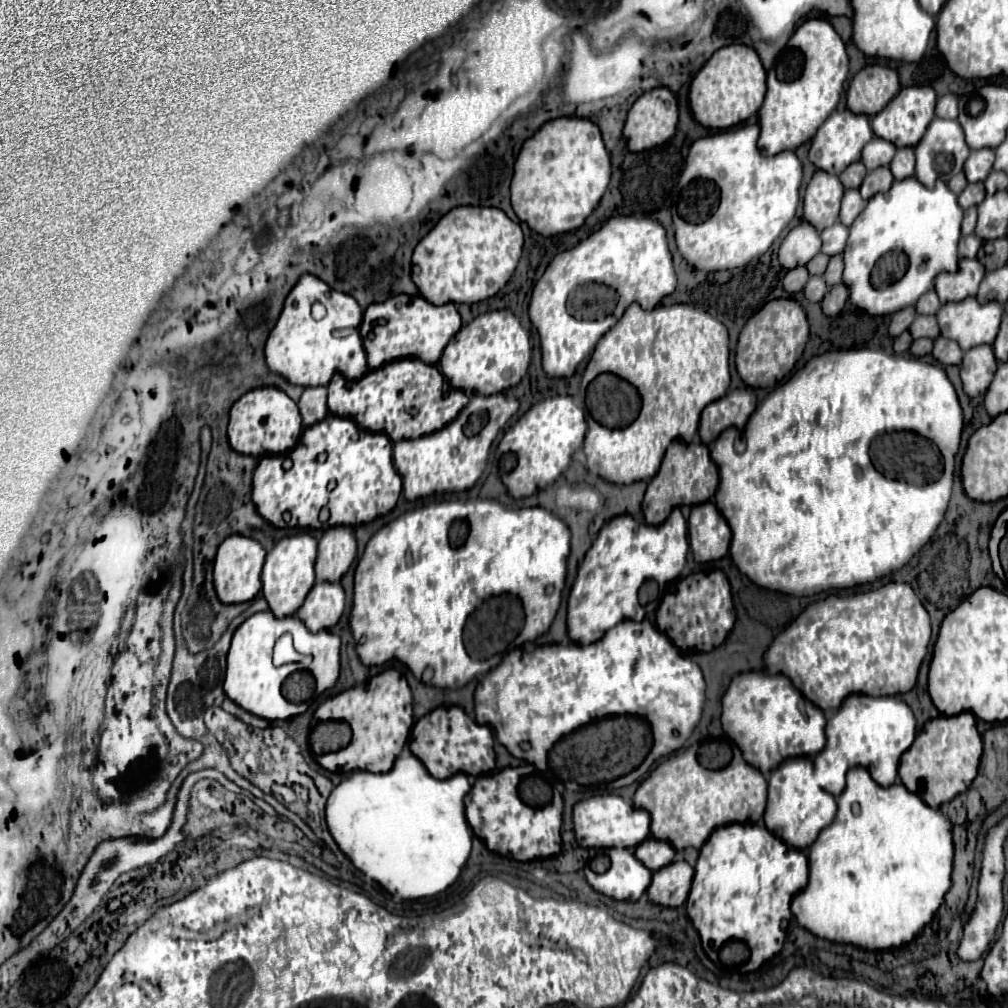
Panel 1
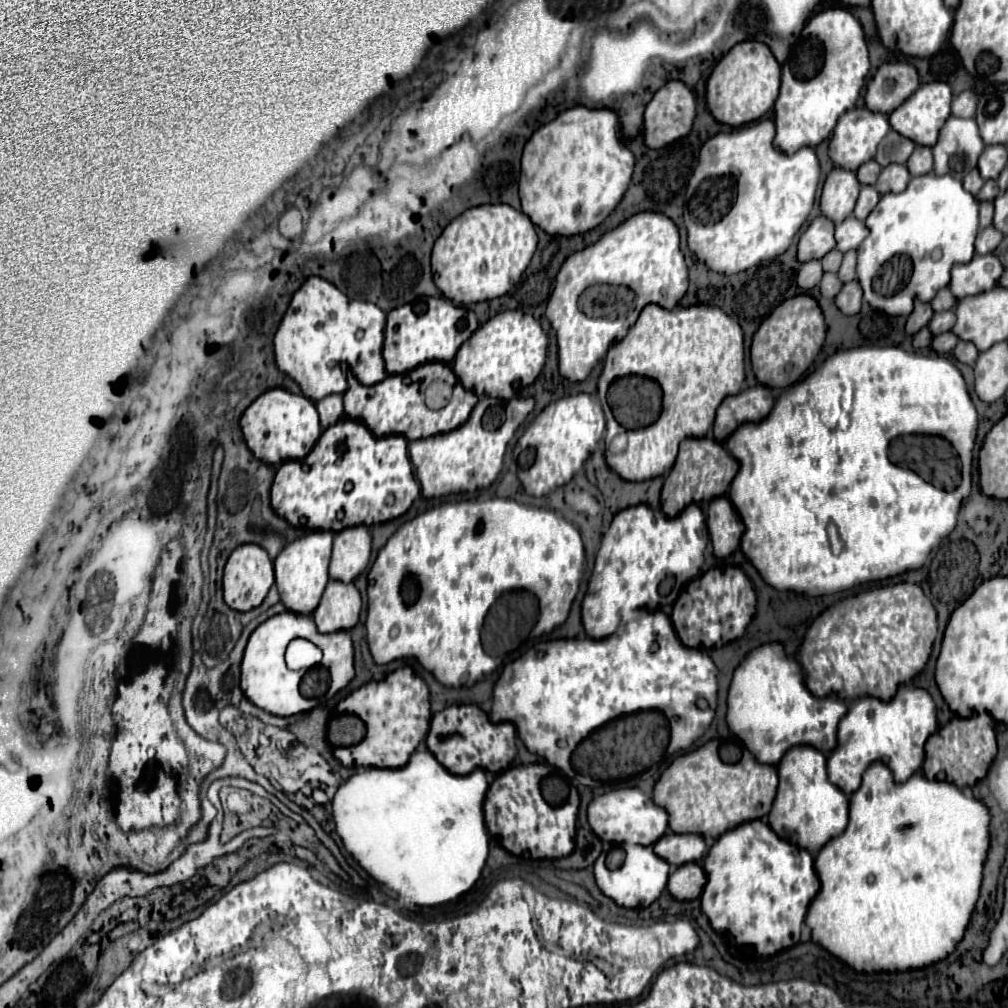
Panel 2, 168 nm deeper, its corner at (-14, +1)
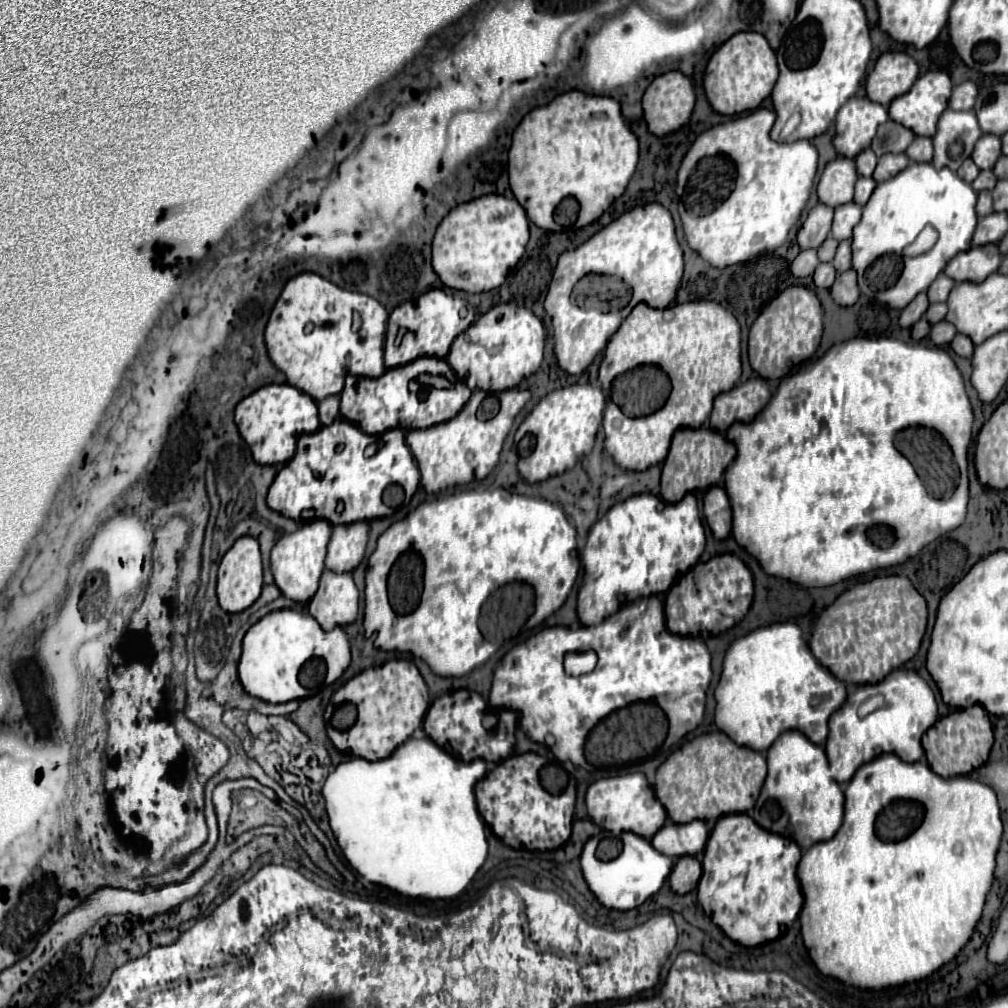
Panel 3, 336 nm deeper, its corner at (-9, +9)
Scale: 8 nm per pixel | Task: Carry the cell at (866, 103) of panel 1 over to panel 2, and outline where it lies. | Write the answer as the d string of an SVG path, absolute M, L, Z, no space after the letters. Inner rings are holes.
M907 62L881 64L871 78L865 94L865 106L871 112L889 114L901 106L919 88L915 66Z

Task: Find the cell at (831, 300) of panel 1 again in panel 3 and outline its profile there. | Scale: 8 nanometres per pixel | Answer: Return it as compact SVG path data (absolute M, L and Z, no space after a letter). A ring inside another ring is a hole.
M848 270L836 276L832 290L832 298L840 306L852 306L858 300L858 284L856 284L856 272Z

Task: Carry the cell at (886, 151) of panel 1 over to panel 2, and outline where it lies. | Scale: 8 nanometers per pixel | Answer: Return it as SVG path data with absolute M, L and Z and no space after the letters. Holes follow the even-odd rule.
M891 130L891 132L883 138L883 144L879 144L875 160L877 160L877 164L883 166L883 168L885 168L887 164L893 164L893 162L905 164L907 158L911 156L913 148L915 148L915 142L899 136L895 130Z

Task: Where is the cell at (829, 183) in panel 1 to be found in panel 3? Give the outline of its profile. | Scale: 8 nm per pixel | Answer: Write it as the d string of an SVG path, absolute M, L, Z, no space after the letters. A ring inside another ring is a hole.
M838 156L826 164L820 182L818 182L818 198L826 206L840 206L848 204L854 198L854 184L856 184L856 164L852 158Z

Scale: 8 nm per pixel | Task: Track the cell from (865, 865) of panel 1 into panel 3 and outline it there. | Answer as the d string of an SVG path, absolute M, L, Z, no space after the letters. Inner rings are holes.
M886 754L874 758L870 764L864 764L858 768L858 772L848 782L846 790L846 804L844 804L844 822L834 838L826 842L814 844L802 858L796 870L800 890L804 896L804 906L800 912L800 932L804 946L812 958L812 962L818 966L818 970L824 976L836 978L848 986L856 986L862 990L884 990L894 986L904 986L906 982L918 982L928 978L932 972L954 960L960 950L968 944L972 938L978 920L982 918L986 896L994 882L994 868L996 868L996 852L1000 848L1002 840L1002 820L1000 820L1000 808L996 800L996 792L968 776L954 776L954 778L942 778L930 770L924 762L908 764L900 760L896 754Z

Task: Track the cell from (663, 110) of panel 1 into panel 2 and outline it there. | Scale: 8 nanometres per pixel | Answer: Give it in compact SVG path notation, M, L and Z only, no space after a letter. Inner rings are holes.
M667 82L645 108L645 144L663 148L689 134L695 118L693 92L683 82Z

